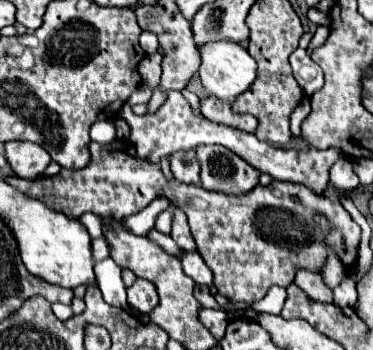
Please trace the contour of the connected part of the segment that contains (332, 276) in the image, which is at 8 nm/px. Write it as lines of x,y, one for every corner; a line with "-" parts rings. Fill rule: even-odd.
329,246
327,250
327,258
325,258
325,264
321,266
319,270
323,282
329,286
329,288
335,288
345,276
347,276
347,266
341,262
341,258
337,256
337,252

